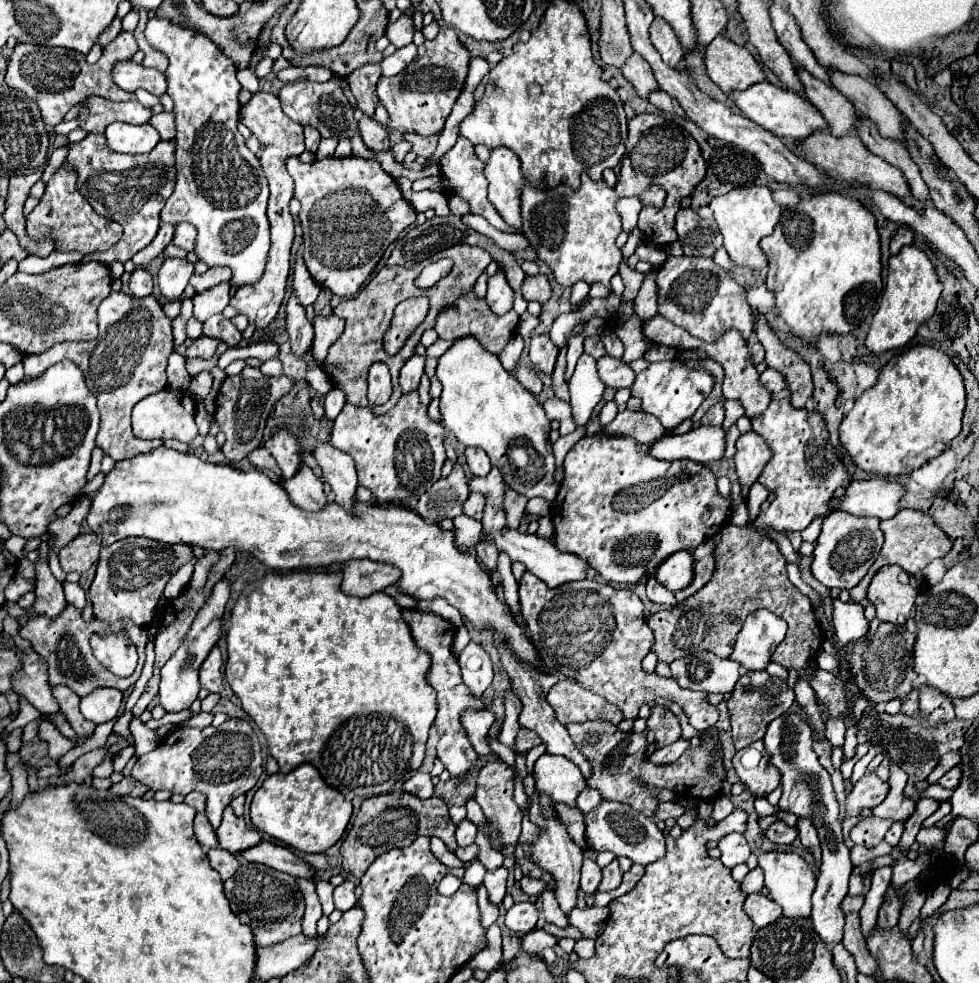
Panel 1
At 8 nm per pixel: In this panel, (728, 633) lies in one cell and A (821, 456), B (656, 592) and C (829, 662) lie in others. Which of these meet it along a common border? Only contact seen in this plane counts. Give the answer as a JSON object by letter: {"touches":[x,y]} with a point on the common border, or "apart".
{"A":{"touches":[759,531]},"B":{"touches":[669,608]},"C":{"touches":[818,651]}}

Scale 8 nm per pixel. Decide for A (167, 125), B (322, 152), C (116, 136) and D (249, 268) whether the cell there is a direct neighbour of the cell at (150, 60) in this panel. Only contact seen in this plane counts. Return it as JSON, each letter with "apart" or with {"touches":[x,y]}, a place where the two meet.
{"A":"apart","B":"apart","C":"apart","D":{"touches":[155,47]}}

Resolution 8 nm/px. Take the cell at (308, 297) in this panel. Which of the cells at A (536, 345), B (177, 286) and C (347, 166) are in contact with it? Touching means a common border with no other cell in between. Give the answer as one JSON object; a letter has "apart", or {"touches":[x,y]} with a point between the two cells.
{"A":"apart","B":"apart","C":{"touches":[308,271]}}

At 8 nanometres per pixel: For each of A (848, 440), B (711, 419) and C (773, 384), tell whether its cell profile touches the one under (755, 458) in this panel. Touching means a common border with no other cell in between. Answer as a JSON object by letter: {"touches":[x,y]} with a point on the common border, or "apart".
{"A":"apart","B":"apart","C":"apart"}

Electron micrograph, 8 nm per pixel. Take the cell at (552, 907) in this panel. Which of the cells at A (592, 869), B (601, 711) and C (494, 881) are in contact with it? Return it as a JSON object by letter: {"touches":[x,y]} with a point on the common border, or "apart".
{"A":"apart","B":"apart","C":"apart"}

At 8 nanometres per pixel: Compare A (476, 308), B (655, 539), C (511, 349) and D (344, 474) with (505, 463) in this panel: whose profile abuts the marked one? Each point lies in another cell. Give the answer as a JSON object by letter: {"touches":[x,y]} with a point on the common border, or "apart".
{"A":{"touches":[477,342]},"B":{"touches":[557,492]},"C":{"touches":[502,365]},"D":"apart"}

